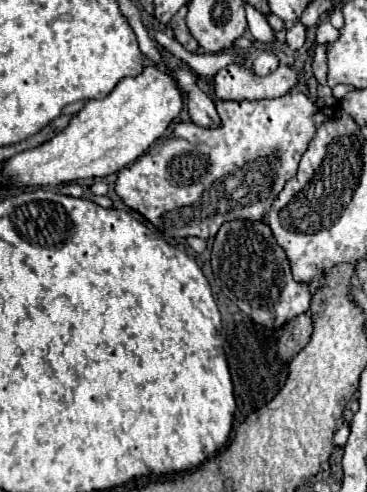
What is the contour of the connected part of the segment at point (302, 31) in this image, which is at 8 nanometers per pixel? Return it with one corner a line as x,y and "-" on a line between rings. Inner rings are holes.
298,21
294,27
288,29
286,33
286,43
292,47
292,49
300,49
304,45
304,37
306,37
306,27

